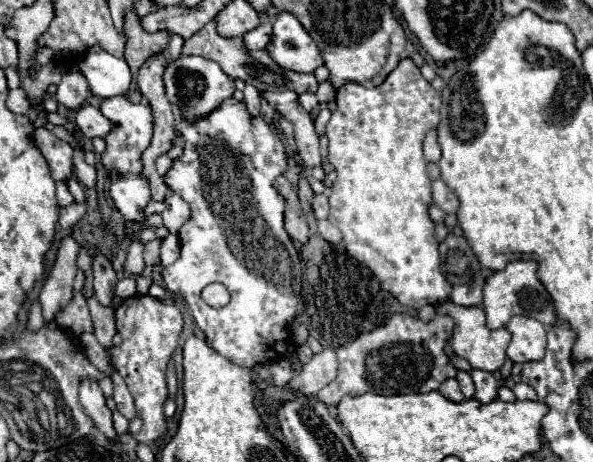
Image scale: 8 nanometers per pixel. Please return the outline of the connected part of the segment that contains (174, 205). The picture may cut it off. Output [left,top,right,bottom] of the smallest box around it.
[162,193,190,233]

